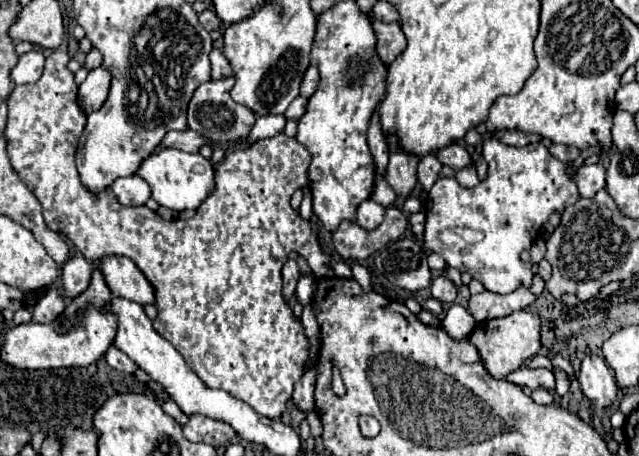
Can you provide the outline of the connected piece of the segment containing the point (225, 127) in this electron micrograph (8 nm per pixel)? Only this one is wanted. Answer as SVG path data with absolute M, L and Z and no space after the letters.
M221 78L221 80L209 80L197 86L191 102L189 102L189 128L203 134L211 142L227 142L237 140L241 136L247 136L255 124L253 112L249 112L245 106L235 104L229 96L229 90L233 86L235 78Z

